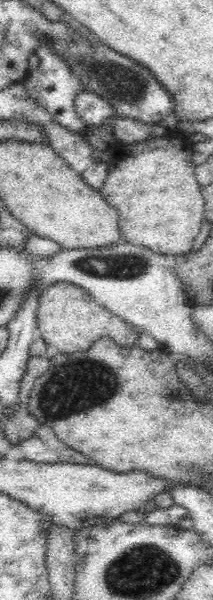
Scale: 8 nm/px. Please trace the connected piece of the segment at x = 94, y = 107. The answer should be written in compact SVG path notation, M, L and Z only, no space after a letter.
M86 89L76 95L75 110L89 127L102 126L115 114L109 101Z

